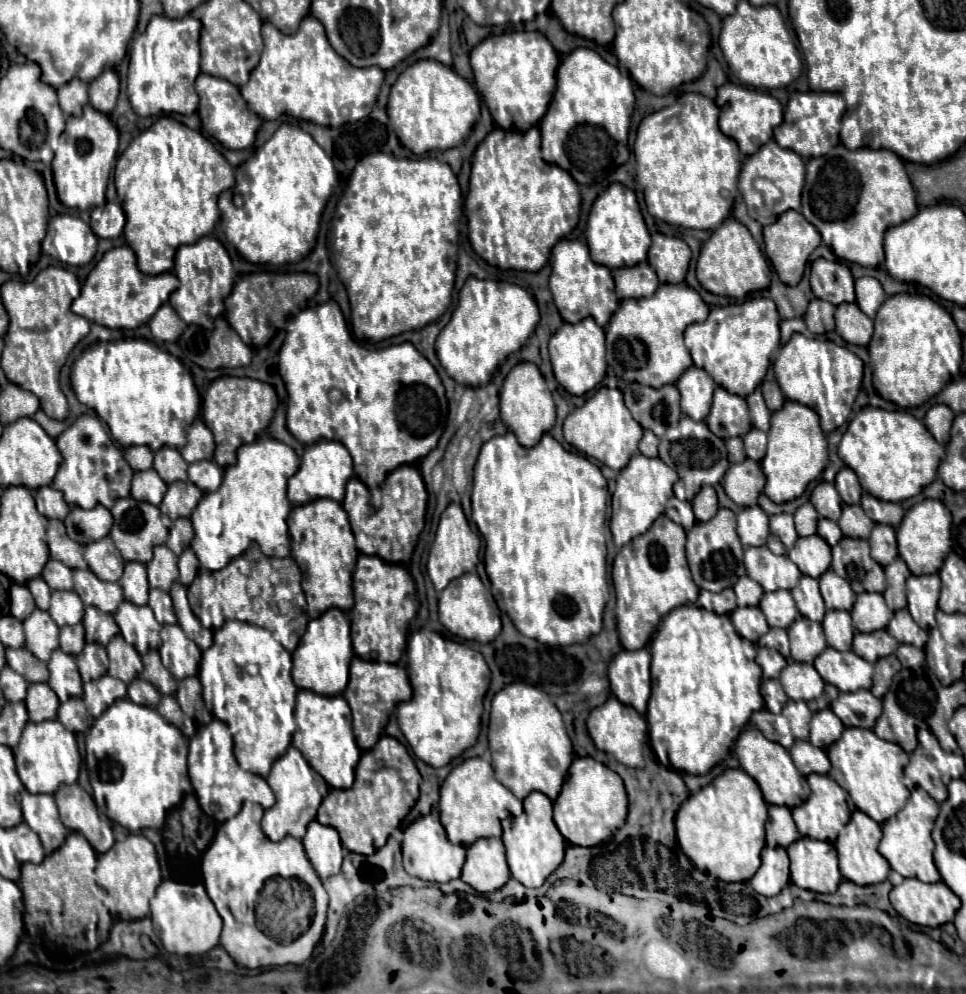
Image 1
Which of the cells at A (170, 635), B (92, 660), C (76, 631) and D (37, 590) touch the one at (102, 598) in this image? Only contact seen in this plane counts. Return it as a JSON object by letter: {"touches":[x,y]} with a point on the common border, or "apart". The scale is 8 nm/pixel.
{"A":"apart","B":"apart","C":"apart","D":"apart"}

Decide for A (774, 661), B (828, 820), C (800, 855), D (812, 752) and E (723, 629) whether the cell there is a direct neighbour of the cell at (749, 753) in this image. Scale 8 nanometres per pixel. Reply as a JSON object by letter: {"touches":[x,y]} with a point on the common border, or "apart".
{"A":"apart","B":{"touches":[802,793]},"C":"apart","D":{"touches":[794,762]},"E":{"touches":[738,736]}}

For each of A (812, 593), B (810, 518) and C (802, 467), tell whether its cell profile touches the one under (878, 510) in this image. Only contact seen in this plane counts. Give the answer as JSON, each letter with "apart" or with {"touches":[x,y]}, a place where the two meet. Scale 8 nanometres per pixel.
{"A":"apart","B":"apart","C":"apart"}

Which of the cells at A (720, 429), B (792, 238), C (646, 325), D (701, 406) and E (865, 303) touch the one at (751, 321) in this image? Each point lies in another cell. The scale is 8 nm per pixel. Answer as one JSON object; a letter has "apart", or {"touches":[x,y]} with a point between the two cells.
{"A":{"touches":[730,392]},"B":"apart","C":{"touches":[684,332]},"D":{"touches":[707,373]},"E":"apart"}

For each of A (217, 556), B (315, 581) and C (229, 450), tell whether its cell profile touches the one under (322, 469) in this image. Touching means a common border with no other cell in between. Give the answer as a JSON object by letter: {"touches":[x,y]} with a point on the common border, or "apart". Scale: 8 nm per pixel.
{"A":{"touches":[288,482]},"B":{"touches":[317,499]},"C":"apart"}

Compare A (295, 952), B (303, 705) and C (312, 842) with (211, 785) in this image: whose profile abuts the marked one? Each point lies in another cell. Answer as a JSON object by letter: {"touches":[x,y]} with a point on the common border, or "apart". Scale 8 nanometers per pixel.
{"A":{"touches":[241,807]},"B":"apart","C":"apart"}

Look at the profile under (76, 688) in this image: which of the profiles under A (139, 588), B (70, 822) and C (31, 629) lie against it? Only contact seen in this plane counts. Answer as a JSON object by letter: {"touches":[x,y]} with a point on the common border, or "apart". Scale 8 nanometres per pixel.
{"A":"apart","B":"apart","C":{"touches":[51,653]}}

